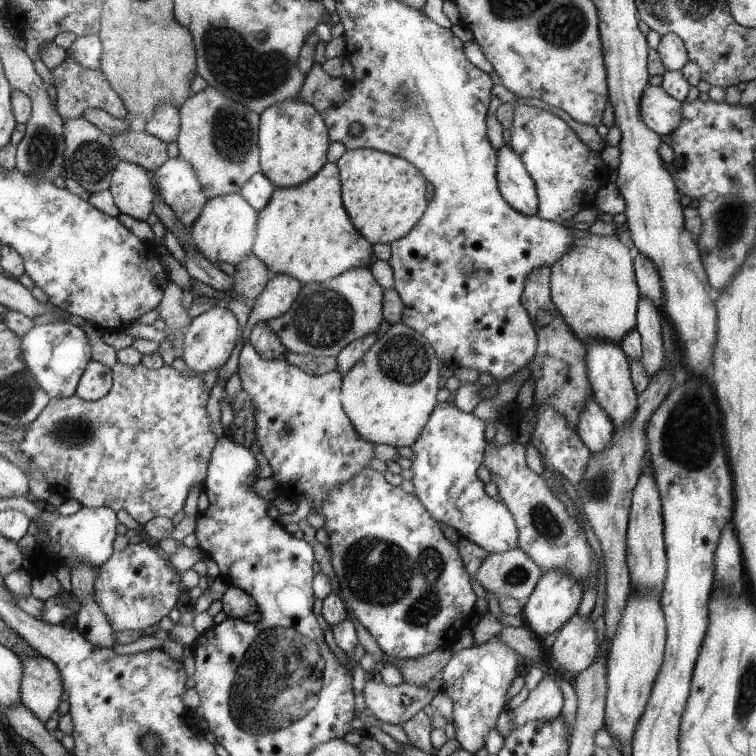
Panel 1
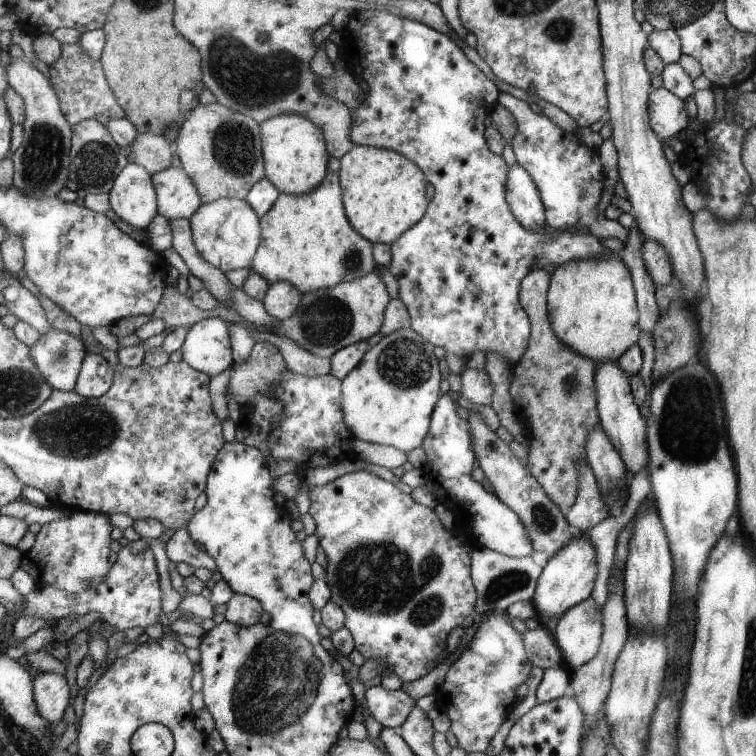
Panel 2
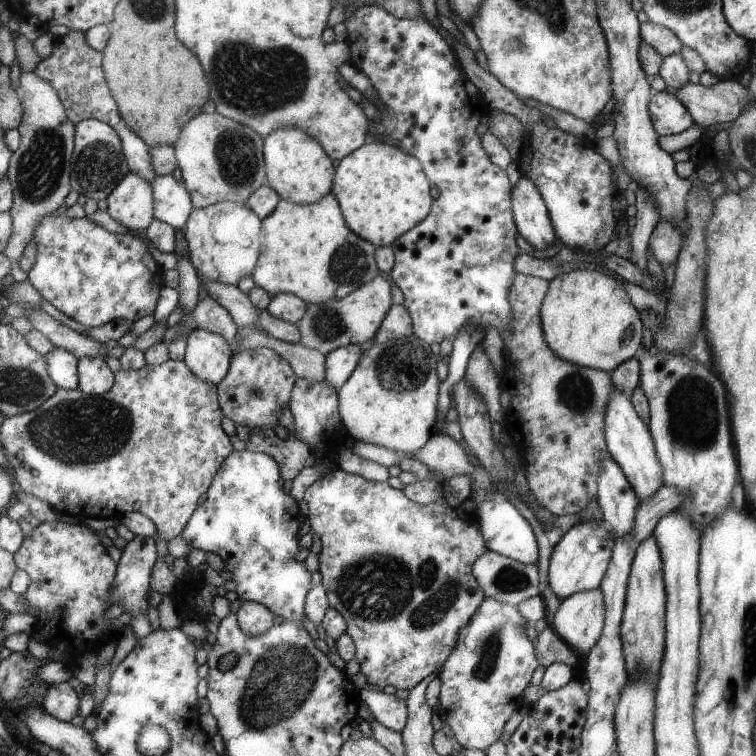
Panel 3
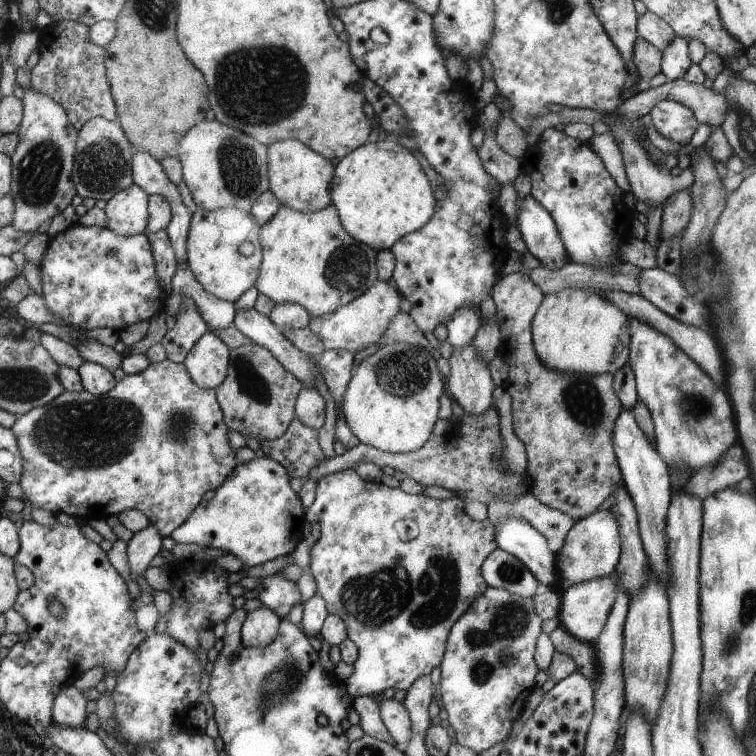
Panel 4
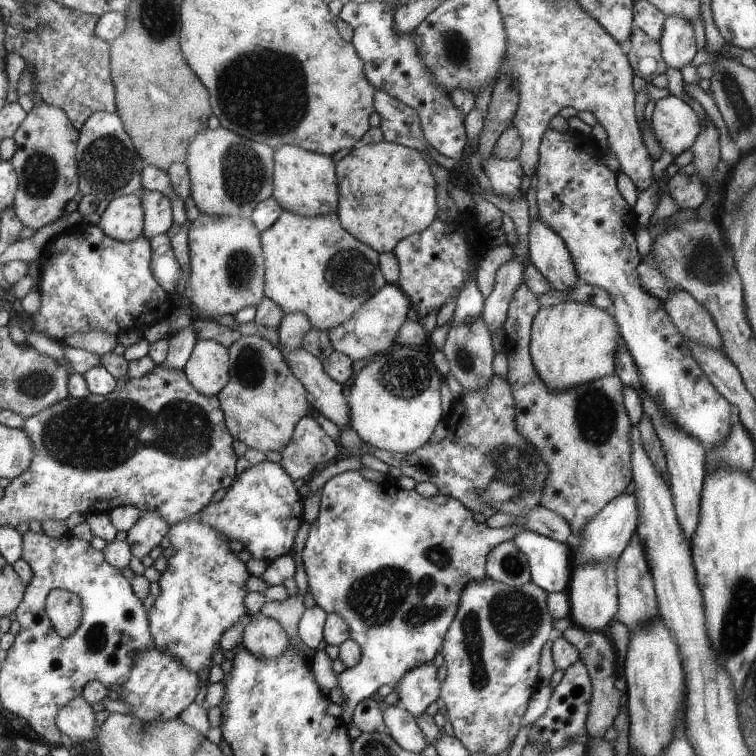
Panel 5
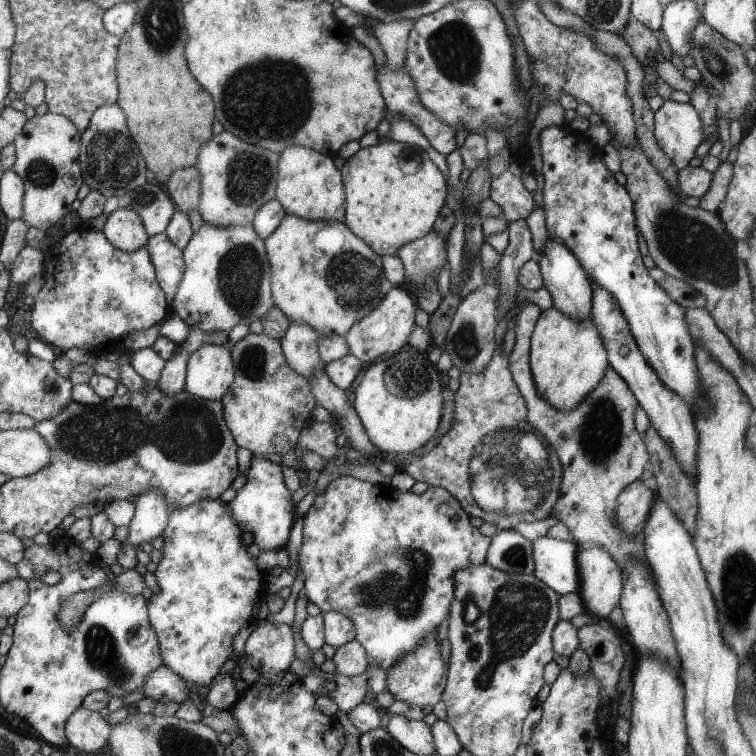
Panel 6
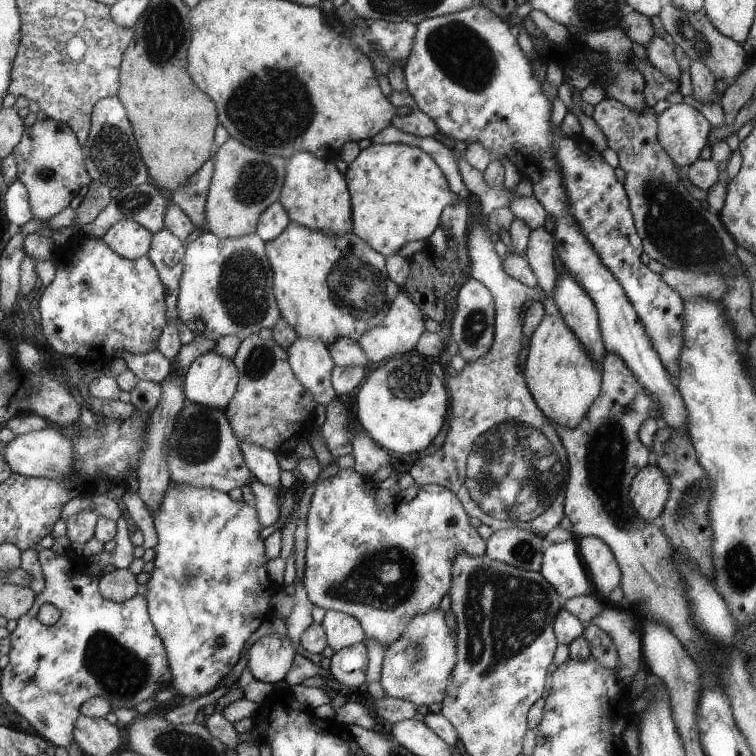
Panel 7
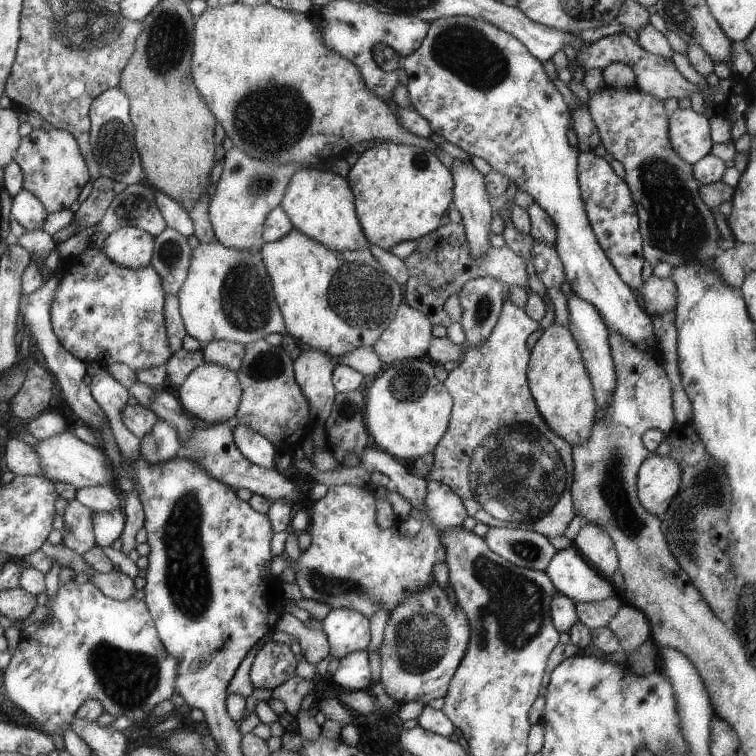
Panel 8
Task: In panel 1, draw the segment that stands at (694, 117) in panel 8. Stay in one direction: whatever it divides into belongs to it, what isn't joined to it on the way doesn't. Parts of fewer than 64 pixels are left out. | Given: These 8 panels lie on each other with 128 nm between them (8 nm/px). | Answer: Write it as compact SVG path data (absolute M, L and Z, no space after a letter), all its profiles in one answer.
M647 84L641 98L643 124L659 136L673 133L682 120L682 103L668 95L661 86Z

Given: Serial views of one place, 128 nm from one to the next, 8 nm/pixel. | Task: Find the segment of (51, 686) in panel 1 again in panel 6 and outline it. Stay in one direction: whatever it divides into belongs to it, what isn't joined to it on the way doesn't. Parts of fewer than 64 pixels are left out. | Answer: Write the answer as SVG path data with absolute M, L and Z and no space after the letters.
M82 705L67 718L66 740L69 746L85 752L97 753L109 741L111 726L97 712L87 710Z

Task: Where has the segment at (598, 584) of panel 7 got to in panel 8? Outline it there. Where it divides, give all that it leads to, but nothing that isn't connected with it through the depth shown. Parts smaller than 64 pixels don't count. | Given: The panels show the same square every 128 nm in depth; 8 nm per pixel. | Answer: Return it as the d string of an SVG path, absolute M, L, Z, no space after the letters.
M586 522L580 526L572 544L579 547L579 552L595 566L599 574L609 577L618 568L618 553L614 541L596 524Z

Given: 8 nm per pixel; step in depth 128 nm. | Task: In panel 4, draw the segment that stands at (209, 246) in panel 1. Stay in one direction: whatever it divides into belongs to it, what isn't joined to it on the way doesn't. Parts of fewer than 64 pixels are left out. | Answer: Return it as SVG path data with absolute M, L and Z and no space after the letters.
M226 206L214 211L196 209L192 213L184 253L195 280L209 294L234 304L241 294L255 284L261 262L257 240L259 227L250 212L237 207Z

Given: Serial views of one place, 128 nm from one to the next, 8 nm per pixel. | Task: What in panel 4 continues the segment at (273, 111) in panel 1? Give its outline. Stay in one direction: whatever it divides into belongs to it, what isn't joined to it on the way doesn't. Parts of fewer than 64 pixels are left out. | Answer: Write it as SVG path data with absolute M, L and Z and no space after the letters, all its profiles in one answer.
M297 139L278 140L273 145L267 145L266 157L269 163L269 189L281 206L299 212L313 212L332 204L330 192L334 167L330 159L312 151Z

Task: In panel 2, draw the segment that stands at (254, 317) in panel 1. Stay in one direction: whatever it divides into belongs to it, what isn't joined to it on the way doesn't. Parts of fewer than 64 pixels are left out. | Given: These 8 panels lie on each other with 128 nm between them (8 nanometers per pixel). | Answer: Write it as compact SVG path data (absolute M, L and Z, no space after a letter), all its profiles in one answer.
M277 281L269 285L261 302L274 319L282 321L297 312L302 295L291 283Z

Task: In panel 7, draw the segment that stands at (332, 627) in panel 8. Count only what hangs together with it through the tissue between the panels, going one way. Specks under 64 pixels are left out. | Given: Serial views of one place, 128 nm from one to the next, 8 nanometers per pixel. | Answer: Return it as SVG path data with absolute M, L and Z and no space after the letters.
M327 609L320 625L323 627L326 636L326 644L334 652L367 640L359 621L341 611Z

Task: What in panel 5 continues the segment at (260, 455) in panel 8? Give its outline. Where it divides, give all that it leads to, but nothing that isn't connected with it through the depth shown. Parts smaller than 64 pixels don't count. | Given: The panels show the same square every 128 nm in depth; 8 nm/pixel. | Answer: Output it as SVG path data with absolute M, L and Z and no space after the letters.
M262 461L247 468L219 502L208 502L198 515L200 521L218 530L229 541L239 540L251 558L270 562L291 550L293 536L301 524L302 496L292 485L292 478L279 463Z

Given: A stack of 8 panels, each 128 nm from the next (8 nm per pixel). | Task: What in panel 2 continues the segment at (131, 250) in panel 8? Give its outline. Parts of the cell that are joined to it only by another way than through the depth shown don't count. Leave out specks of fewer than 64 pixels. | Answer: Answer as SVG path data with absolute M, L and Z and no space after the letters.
M128 162L115 176L108 192L109 209L123 222L142 231L157 214L150 175L142 166Z

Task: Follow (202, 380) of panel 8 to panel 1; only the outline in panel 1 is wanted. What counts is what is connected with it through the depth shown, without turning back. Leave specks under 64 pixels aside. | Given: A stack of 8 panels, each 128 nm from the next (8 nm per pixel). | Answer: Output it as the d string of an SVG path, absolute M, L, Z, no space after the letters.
M219 305L193 318L191 324L183 331L183 336L181 358L189 370L200 374L209 370L221 369L229 360L230 354L236 351L233 344L239 344L235 342L237 340L237 320L233 318L231 311Z

